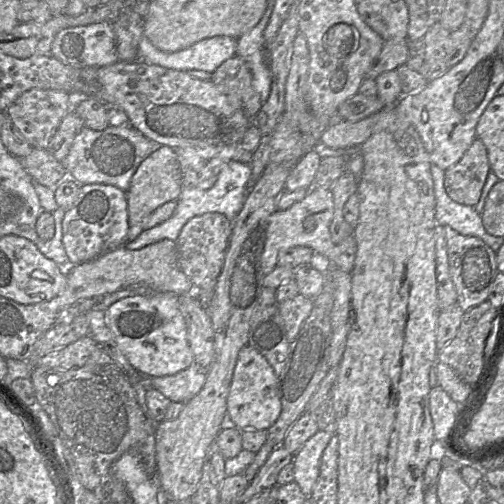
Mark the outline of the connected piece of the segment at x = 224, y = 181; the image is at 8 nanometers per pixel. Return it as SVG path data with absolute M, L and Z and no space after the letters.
M230 161L222 167L218 179L212 188L202 190L183 186L181 193L176 200L177 206L172 216L165 222L151 229L144 230L136 239L128 241L125 244L126 248L129 250L139 250L163 239L176 241L182 228L189 220L205 213L218 212L233 221L240 212L247 197L251 173L252 169L250 164Z

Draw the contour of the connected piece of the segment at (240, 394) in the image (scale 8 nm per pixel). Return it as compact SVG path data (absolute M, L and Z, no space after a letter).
M248 344L239 351L227 397L227 414L236 428L268 430L276 422L282 409L278 381L273 367L255 348Z

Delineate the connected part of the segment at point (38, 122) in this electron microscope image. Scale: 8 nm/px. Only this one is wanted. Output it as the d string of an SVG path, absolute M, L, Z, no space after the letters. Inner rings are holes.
M32 88L21 94L8 107L6 113L33 148L48 149L60 122L73 107L74 97L62 90Z

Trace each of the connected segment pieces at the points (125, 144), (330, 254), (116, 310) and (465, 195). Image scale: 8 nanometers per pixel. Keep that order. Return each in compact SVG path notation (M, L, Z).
M129 124L119 127L109 125L104 130L93 130L85 125L75 137L62 163L69 177L81 185L109 184L127 192L139 165L161 146Z
M314 185L307 195L286 210L277 210L269 218L267 236L261 256L261 268L265 276L270 274L278 264L281 250L297 246L310 247L314 253L326 256L336 267L351 273L357 252L355 237L349 236L342 243L335 244L330 233L330 223L334 213L334 198L331 189Z
M153 293L123 298L105 310L105 323L129 363L142 376L173 375L195 362L177 294Z
M476 137L463 157L445 170L445 190L448 196L459 204L475 206L490 171L487 149Z

